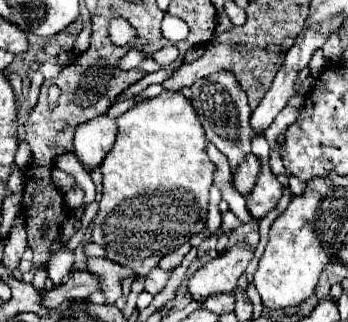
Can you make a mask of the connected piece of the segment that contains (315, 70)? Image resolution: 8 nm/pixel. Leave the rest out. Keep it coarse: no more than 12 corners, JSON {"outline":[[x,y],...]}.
{"outline":[[321,50],[313,54],[309,62],[311,76],[317,78],[325,66]]}

